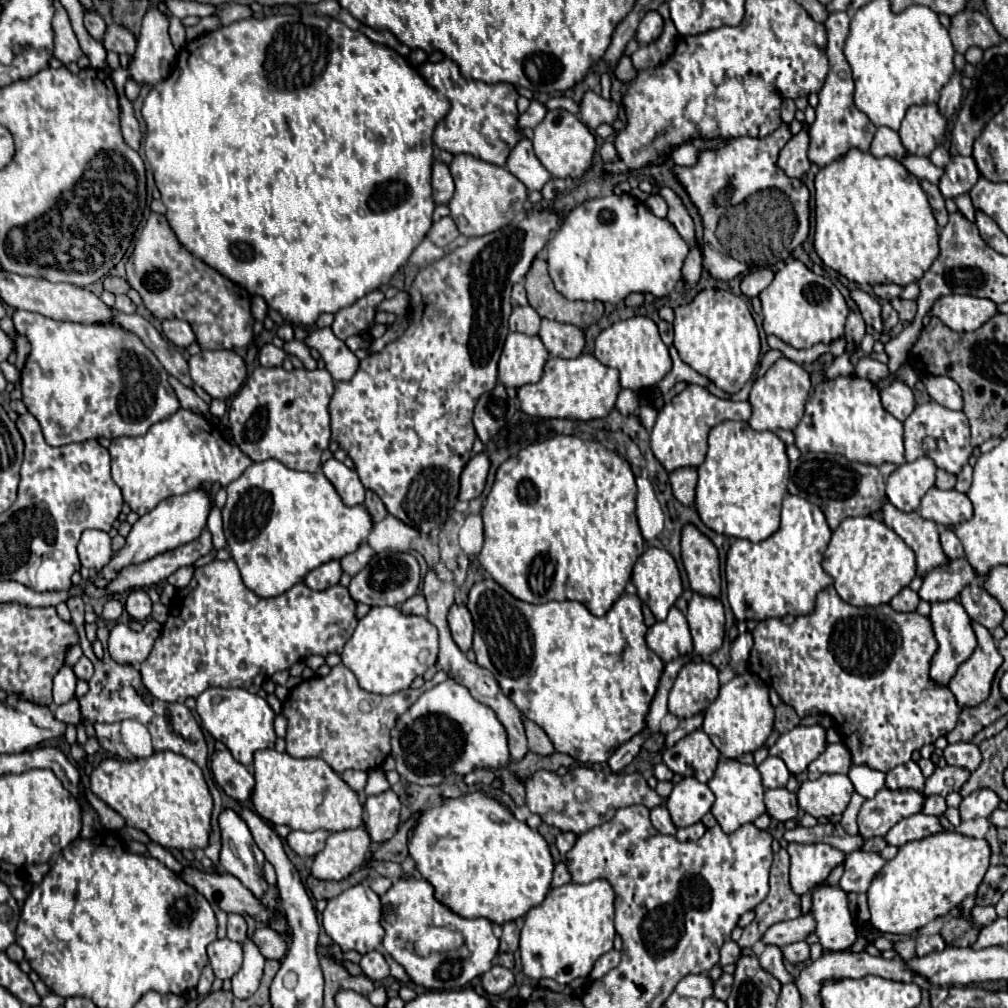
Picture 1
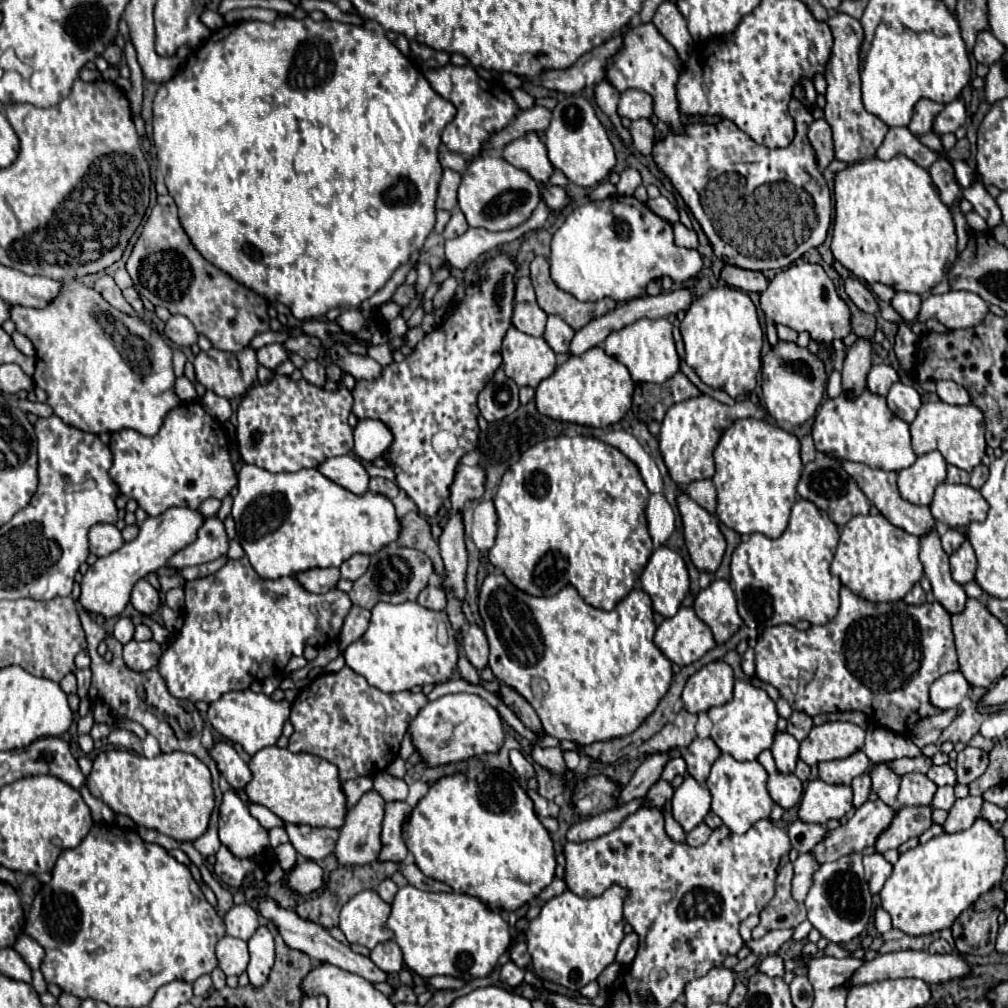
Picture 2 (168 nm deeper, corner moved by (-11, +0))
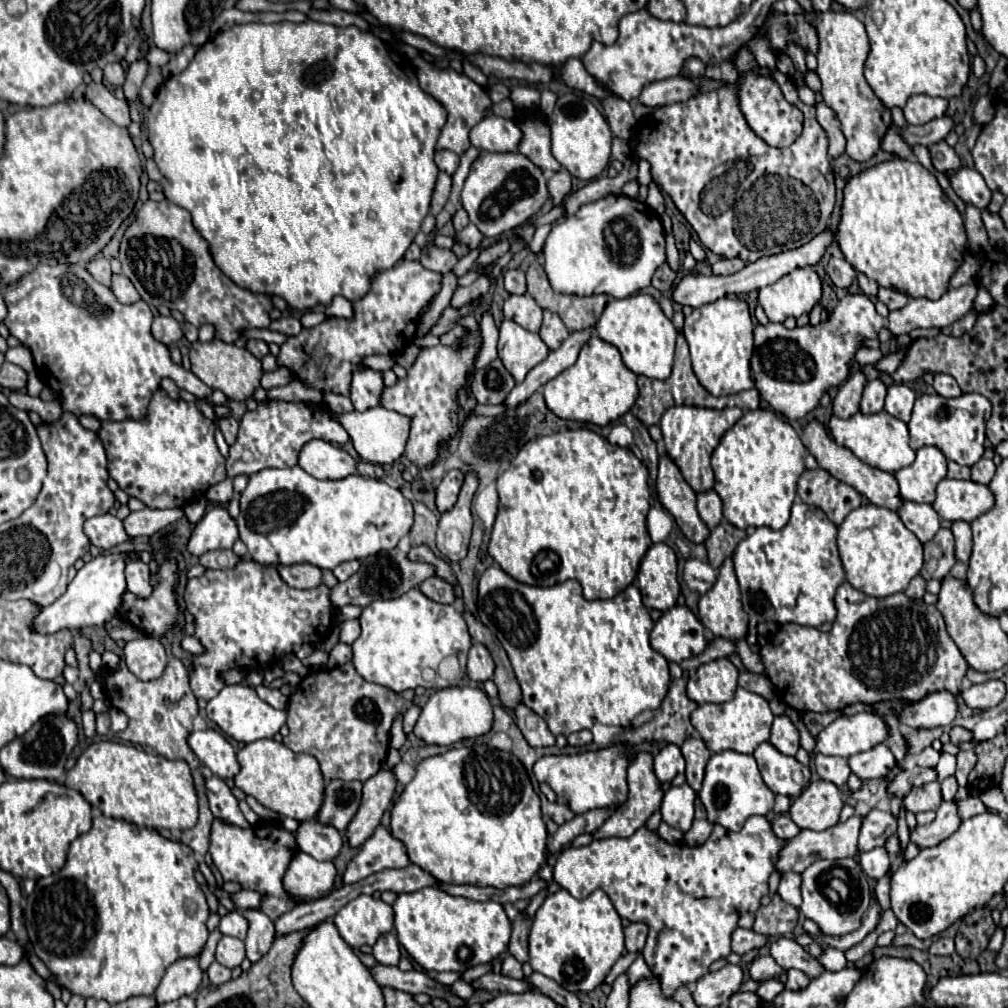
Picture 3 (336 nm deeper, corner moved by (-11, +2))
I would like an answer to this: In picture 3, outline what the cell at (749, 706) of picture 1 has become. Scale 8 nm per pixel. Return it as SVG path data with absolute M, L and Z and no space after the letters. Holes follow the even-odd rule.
M737 688L735 698L731 702L723 704L701 704L693 710L691 716L693 728L701 734L703 742L711 752L725 752L735 750L741 754L753 754L753 750L769 740L771 724L773 724L773 712L769 710L769 704L759 694L753 694L745 688Z

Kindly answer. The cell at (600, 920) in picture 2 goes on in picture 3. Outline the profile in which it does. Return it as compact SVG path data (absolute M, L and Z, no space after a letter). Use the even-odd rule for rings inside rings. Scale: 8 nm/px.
M563 888L549 894L537 910L529 934L529 962L533 970L571 992L589 992L603 984L611 966L623 956L623 950L621 918L603 890L595 890L583 900L573 898Z

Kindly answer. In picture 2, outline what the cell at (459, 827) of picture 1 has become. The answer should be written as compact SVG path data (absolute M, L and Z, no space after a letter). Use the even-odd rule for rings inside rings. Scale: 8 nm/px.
M483 770L473 780L467 780L463 774L441 778L413 808L403 836L409 852L415 856L415 864L425 876L445 882L453 892L469 892L469 896L479 898L491 910L515 912L539 896L555 878L557 862L551 836L539 822L531 798L517 784L515 776L503 770Z

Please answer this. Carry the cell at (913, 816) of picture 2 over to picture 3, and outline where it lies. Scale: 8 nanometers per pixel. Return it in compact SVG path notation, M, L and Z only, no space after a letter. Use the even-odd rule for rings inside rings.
M871 808L861 824L859 852L867 852L877 846L883 846L885 840L895 832L897 832L897 820L891 816L891 812Z

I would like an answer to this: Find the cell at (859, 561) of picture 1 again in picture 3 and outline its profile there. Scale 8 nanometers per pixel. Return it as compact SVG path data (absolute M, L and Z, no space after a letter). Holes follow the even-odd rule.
M863 504L851 510L839 526L839 554L847 572L847 582L867 596L883 598L903 592L913 576L923 568L923 544L905 528L897 512L875 504Z

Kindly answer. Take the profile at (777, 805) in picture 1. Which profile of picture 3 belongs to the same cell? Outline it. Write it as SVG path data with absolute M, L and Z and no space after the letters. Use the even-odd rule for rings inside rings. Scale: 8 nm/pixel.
M763 742L755 750L755 760L763 782L773 794L795 798L809 784L809 767L797 762L793 756L781 754L771 742Z

